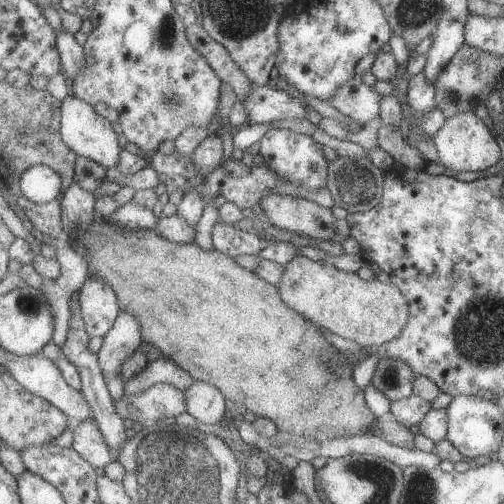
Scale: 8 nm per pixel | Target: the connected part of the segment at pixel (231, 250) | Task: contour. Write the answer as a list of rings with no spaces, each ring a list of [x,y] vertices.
[[[220,220],[217,221],[212,230],[212,239],[217,250],[225,252],[232,258],[246,255],[256,256],[267,246],[265,240],[257,234],[239,230],[236,226]]]

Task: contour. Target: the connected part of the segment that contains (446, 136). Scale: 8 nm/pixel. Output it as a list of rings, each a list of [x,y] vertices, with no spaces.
[[[460,113],[448,118],[433,140],[440,156],[439,165],[453,174],[465,171],[481,172],[501,160],[501,148],[489,132],[487,124],[477,114]]]

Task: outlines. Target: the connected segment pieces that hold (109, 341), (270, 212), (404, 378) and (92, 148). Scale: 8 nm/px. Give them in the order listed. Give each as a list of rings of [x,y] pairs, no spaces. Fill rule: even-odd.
[[[122,310],[115,325],[104,337],[102,350],[98,353],[99,364],[107,382],[107,388],[114,400],[123,400],[125,395],[125,382],[123,382],[123,362],[133,356],[144,343],[141,336],[139,320]]]
[[[270,194],[263,198],[261,208],[269,224],[294,232],[311,240],[331,240],[337,234],[337,219],[333,210],[313,200],[290,195]]]
[[[383,356],[379,360],[372,383],[393,402],[414,396],[417,377],[418,375],[407,362],[399,358]]]
[[[76,95],[69,96],[65,102],[62,102],[61,134],[65,144],[78,156],[99,162],[108,170],[112,167],[118,167],[124,150],[121,150],[121,144],[119,144],[117,132],[113,130],[113,124],[100,116],[93,105]]]

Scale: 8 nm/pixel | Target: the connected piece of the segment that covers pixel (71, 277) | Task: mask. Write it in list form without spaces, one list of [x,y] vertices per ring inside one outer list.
[[[12,196],[7,198],[7,202],[11,204],[12,208],[17,210],[17,216],[22,223],[27,232],[33,234],[36,239],[38,239],[41,243],[47,244],[51,246],[55,250],[55,259],[60,265],[60,276],[56,280],[47,280],[39,274],[39,272],[35,272],[35,268],[33,266],[25,266],[27,270],[27,274],[25,274],[25,280],[27,280],[27,284],[33,286],[33,288],[37,288],[37,290],[41,290],[41,292],[45,292],[47,294],[47,298],[49,298],[49,303],[53,306],[53,316],[56,319],[56,333],[53,336],[53,343],[56,343],[59,347],[63,348],[68,340],[68,335],[70,332],[70,323],[72,320],[72,297],[73,294],[80,292],[85,286],[85,282],[90,278],[88,275],[89,271],[89,260],[87,258],[83,258],[83,254],[79,254],[79,252],[75,252],[75,249],[68,245],[66,240],[63,237],[52,238],[51,236],[47,236],[47,234],[43,234],[37,230],[37,228],[31,223],[31,220],[26,216],[25,212],[19,212],[21,208],[16,199]]]

